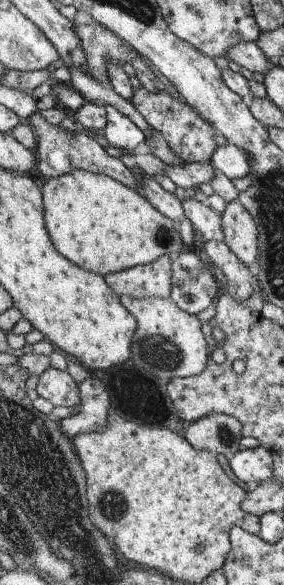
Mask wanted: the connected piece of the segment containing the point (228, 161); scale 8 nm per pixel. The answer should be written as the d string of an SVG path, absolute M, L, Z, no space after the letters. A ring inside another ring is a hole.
M228 142L226 145L218 146L209 163L231 180L240 180L250 174L248 156L243 149L233 143Z

